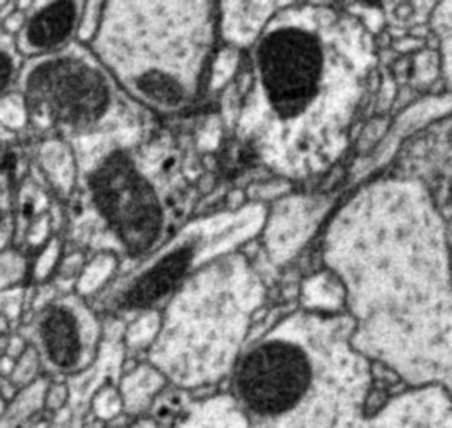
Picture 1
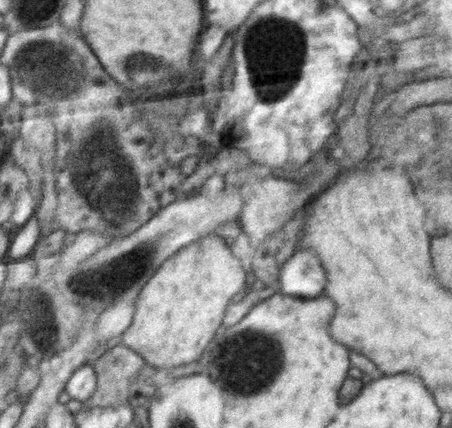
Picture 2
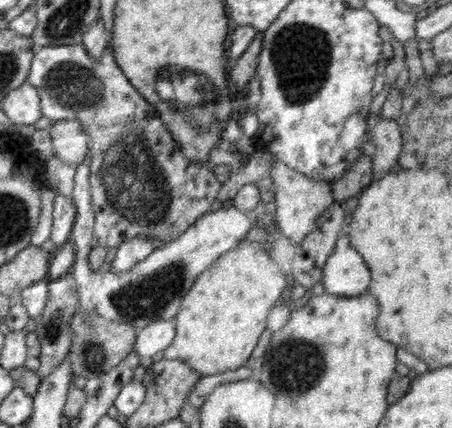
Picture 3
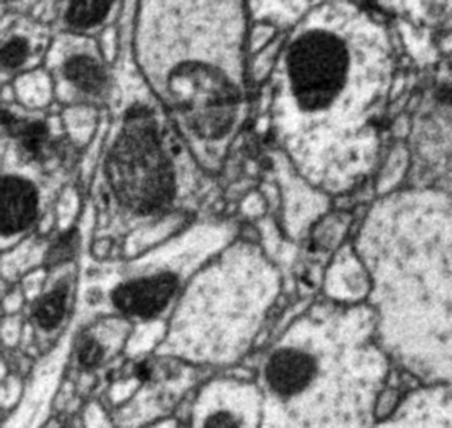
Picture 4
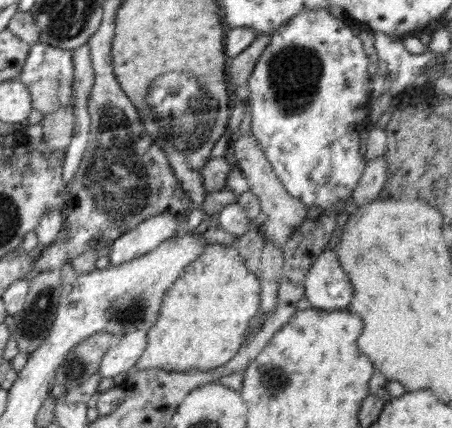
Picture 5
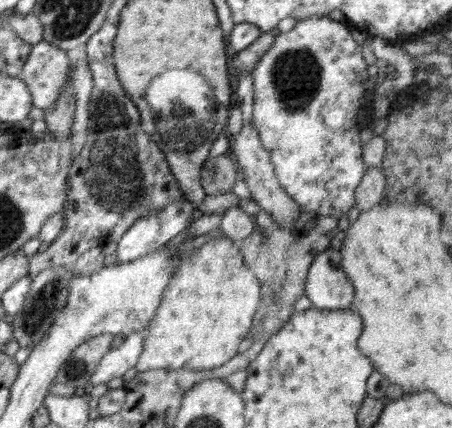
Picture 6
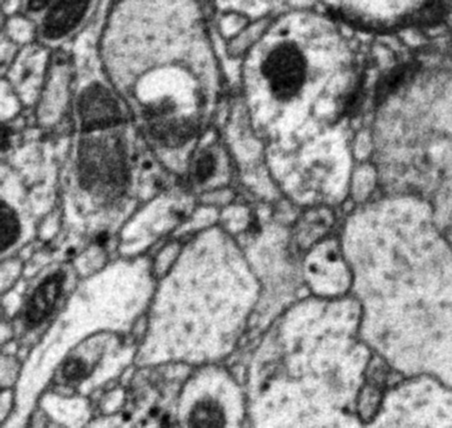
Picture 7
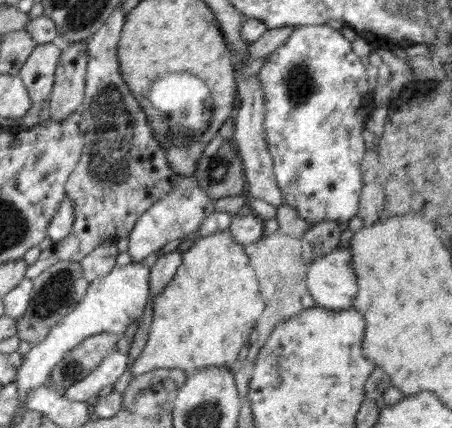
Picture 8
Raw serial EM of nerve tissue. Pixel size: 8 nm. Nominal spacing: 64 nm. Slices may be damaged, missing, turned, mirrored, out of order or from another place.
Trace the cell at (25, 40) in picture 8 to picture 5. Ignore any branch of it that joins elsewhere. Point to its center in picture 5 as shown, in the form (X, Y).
(4, 55)

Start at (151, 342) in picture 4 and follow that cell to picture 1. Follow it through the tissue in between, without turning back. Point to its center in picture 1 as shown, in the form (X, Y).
(141, 335)

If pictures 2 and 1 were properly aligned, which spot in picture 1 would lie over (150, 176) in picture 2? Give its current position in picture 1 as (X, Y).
(169, 194)

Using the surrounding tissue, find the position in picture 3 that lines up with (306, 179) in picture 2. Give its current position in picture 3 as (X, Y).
(340, 179)

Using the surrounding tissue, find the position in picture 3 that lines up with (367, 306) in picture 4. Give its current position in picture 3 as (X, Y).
(369, 296)

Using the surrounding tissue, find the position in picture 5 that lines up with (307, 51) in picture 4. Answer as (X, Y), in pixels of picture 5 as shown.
(283, 59)

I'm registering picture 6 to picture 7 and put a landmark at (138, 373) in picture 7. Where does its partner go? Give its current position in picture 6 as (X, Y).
(138, 377)

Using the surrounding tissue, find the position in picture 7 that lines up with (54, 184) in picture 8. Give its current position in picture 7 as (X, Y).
(46, 184)

